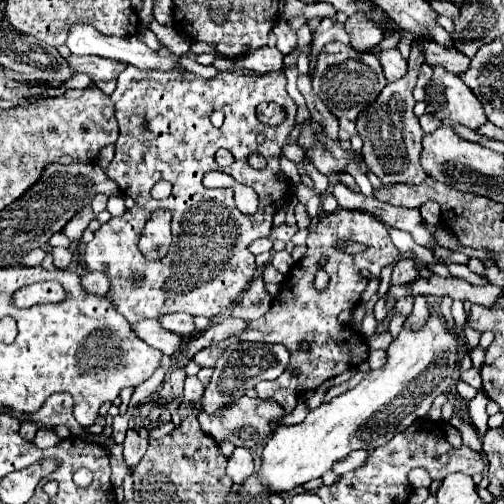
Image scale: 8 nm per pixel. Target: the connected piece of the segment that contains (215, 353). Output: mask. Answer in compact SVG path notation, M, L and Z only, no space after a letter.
M212 346L204 348L202 352L196 352L192 360L194 360L198 366L202 366L202 368L204 368L204 366L210 366L210 368L212 368L212 366L216 364L216 358L220 357L221 354L221 349L217 348L217 346Z

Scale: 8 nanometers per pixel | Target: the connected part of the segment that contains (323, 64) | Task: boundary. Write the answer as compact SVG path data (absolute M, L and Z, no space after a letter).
M333 41L326 44L318 54L318 62L312 74L314 92L326 102L330 112L336 118L348 118L356 120L362 110L370 106L386 86L386 78L382 72L382 66L378 62L378 56L372 52L358 52L350 46L344 46L342 42Z

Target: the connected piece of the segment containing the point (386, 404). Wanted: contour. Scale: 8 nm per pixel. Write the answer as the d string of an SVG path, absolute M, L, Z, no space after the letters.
M436 312L428 316L426 326L418 332L402 328L398 340L388 348L388 364L384 368L374 370L356 388L320 404L304 422L274 430L262 450L260 468L240 484L236 498L254 502L270 494L290 492L308 480L322 478L322 474L332 470L334 462L352 450L384 446L394 434L404 432L412 422L424 418L438 394L454 390L458 382L456 362L464 352L466 350L460 350L460 340L446 328L444 318Z

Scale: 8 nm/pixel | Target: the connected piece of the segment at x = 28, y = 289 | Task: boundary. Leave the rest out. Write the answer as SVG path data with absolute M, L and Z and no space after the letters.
M58 282L28 284L12 294L12 304L16 308L30 308L34 304L60 302L60 300L64 300L64 292L62 292L62 286Z

